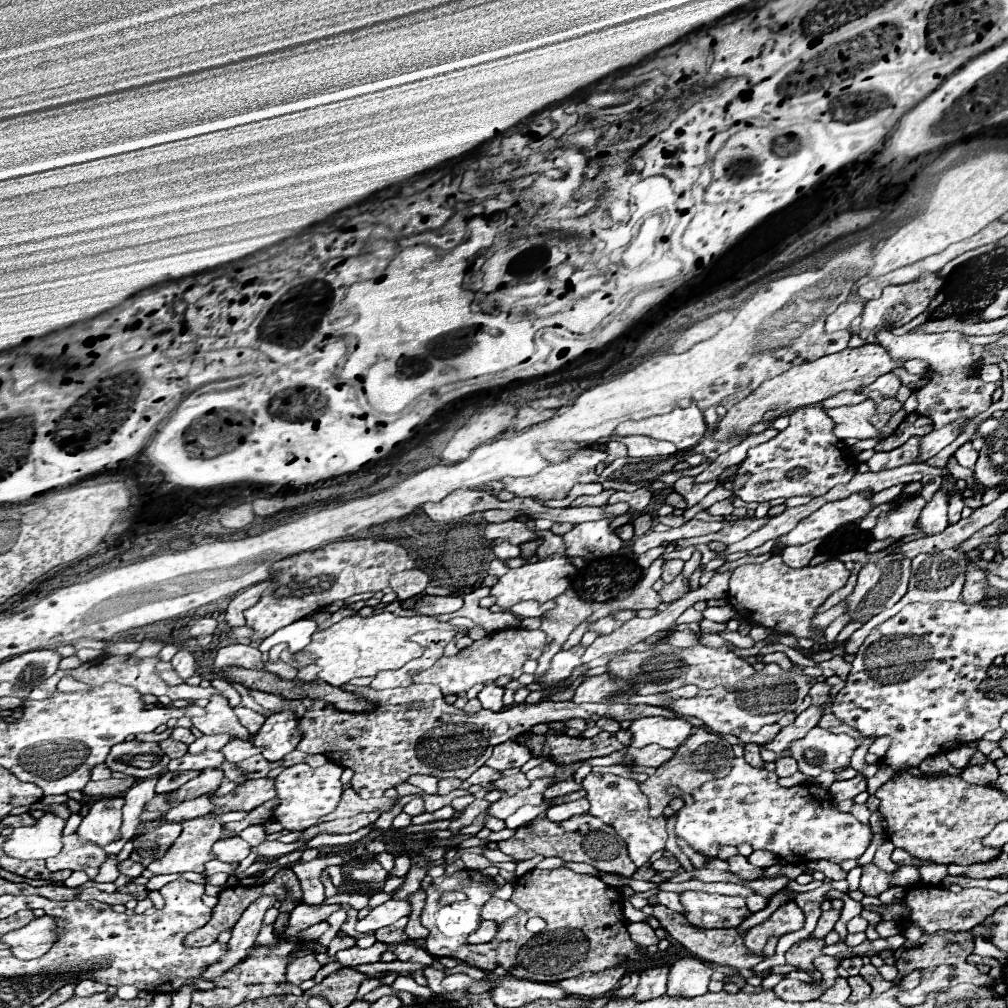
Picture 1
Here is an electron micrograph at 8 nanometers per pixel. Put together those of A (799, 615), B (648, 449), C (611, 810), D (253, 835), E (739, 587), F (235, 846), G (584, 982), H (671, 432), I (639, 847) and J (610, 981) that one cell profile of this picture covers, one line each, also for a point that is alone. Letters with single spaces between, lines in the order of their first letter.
A E
B
C I
D
F
G J
H

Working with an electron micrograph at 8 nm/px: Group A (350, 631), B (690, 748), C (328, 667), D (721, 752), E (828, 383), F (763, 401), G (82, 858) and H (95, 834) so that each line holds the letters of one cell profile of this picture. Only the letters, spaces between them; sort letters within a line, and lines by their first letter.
A C
B D
E F
G
H

